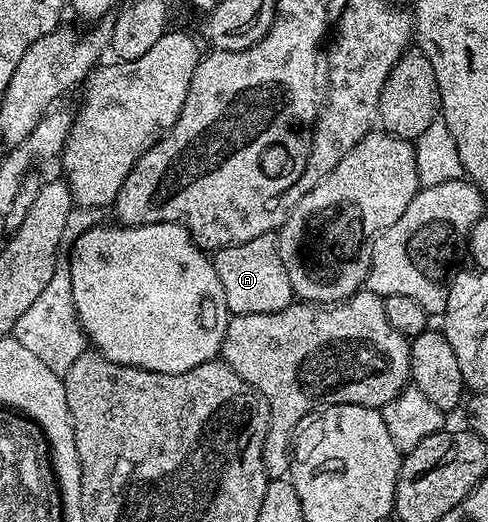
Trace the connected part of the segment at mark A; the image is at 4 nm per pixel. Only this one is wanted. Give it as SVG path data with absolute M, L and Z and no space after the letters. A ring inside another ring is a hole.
M265 235L241 245L218 248L213 262L221 277L227 310L231 315L277 313L296 298L280 244L273 240L271 235Z

